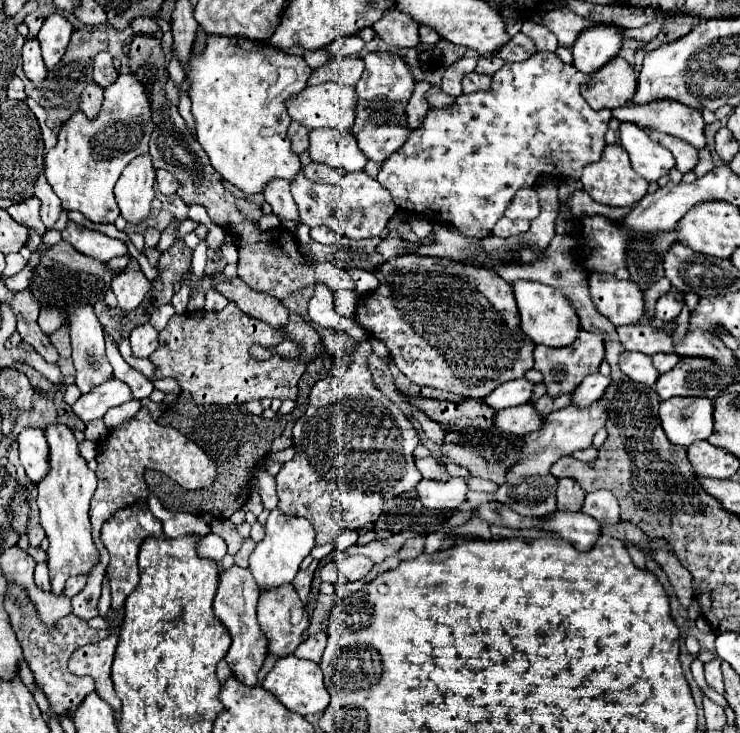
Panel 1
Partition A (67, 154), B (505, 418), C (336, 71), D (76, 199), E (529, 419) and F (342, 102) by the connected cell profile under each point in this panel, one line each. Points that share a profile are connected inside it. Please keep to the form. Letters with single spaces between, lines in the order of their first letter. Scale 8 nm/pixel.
A D
B E
C
F

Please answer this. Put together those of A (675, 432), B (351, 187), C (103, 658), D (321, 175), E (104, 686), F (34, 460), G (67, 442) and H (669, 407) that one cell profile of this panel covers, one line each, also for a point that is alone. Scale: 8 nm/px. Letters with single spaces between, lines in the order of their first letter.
A H
B
C E
D
F
G

